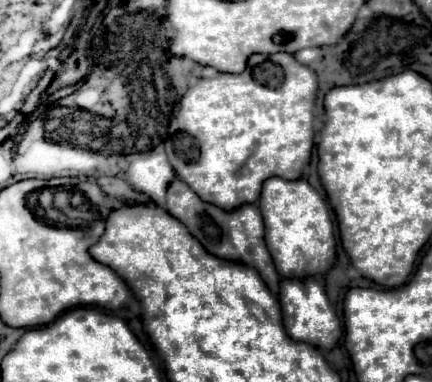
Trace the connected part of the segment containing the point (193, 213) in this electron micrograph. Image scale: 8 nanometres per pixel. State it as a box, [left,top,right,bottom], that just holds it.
[165,176,279,294]

